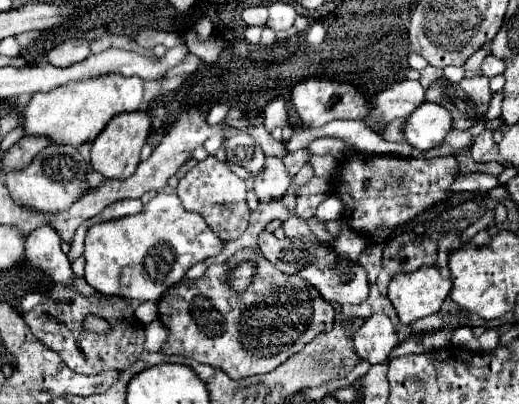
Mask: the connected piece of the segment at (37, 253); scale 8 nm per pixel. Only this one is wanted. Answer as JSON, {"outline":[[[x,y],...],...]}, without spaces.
{"outline":[[[37,227],[29,233],[25,245],[25,259],[33,267],[51,275],[53,283],[67,283],[75,291],[81,291],[81,295],[99,295],[91,285],[85,283],[85,279],[75,277],[67,255],[61,251],[61,237],[57,235],[57,231],[53,231],[53,227]]]}

